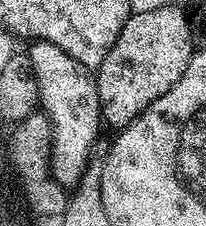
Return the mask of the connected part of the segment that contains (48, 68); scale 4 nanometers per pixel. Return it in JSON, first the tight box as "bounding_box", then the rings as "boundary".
{"bounding_box":[27,39,102,187],"boundary":[[[36,39],[27,46],[28,58],[32,60],[32,66],[39,81],[40,103],[39,108],[48,114],[52,121],[52,168],[56,175],[56,181],[65,187],[75,187],[84,174],[84,168],[88,166],[93,156],[92,148],[96,145],[96,136],[102,130],[102,118],[100,116],[100,100],[98,99],[98,87],[93,70],[87,69],[78,59],[70,59],[62,47],[56,47],[52,41]]]}

